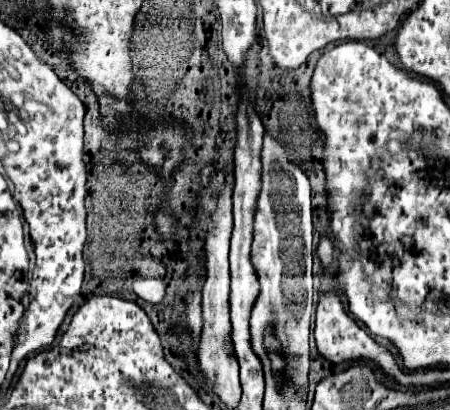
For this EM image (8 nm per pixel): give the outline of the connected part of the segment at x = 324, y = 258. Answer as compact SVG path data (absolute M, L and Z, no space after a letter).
M321 238L319 248L317 248L317 254L319 254L323 266L331 266L333 264L333 244L331 244L329 238Z

